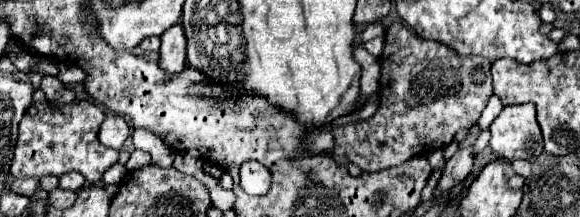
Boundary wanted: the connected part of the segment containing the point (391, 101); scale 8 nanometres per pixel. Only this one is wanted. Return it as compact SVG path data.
M399 22L387 28L385 50L379 62L379 110L365 122L339 128L333 134L335 148L329 152L339 164L355 162L365 172L399 166L411 156L447 146L459 130L479 120L481 110L493 94L489 60L481 56L457 56L435 40L419 38L409 26Z

